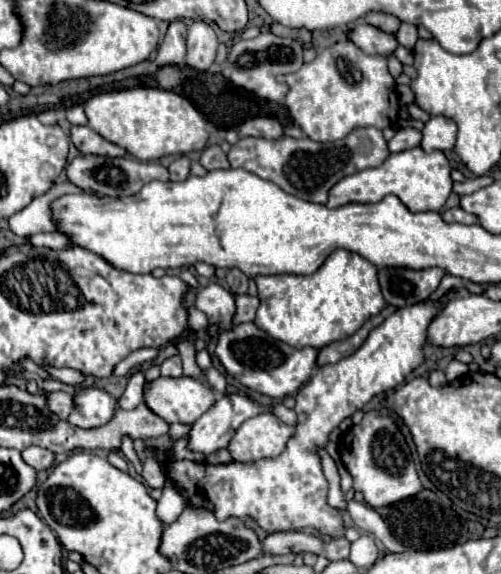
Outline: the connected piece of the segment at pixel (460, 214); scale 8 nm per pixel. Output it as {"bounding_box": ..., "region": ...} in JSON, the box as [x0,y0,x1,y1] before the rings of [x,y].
{"bounding_box":[442,207,478,225],"region":[[[454,207],[454,209],[446,209],[442,213],[442,219],[446,223],[462,223],[462,225],[472,225],[472,223],[478,223],[478,219],[470,213],[466,213],[462,207]]]}

